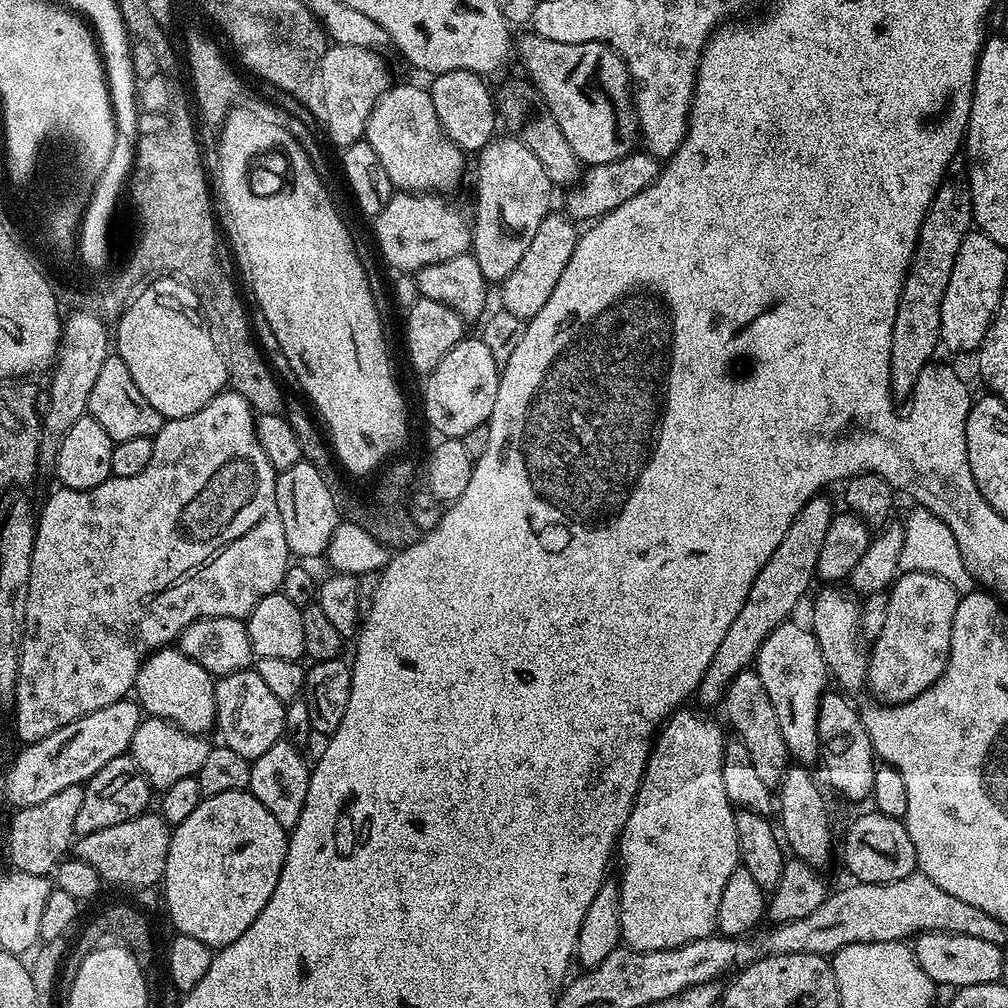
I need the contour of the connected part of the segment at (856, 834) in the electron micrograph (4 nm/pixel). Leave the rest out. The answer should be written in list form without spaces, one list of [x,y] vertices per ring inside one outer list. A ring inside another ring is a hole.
[[[875,810],[864,812],[848,828],[848,833],[844,836],[844,864],[848,867],[848,872],[853,881],[861,884],[870,882],[882,882],[889,884],[898,878],[906,878],[912,872],[917,871],[916,851],[914,842],[910,842],[910,834],[904,826],[903,820],[895,820],[886,814]]]

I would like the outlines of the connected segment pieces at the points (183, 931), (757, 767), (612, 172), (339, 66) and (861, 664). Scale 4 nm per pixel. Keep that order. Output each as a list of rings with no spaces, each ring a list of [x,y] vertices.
[[[227,792],[204,796],[199,806],[190,813],[186,822],[171,829],[172,837],[166,854],[166,870],[162,881],[164,904],[172,919],[175,931],[181,936],[198,938],[208,948],[219,950],[234,942],[262,914],[262,906],[270,902],[274,886],[282,874],[284,859],[288,853],[289,833],[270,815],[270,810],[258,802],[252,793]]]
[[[755,670],[740,672],[730,682],[722,701],[723,708],[736,731],[733,733],[744,743],[746,750],[750,750],[750,762],[754,762],[754,771],[760,775],[762,782],[770,786],[779,785],[790,766],[788,747],[782,738],[782,730],[778,730],[778,718],[774,714],[774,705],[770,703],[770,694],[766,694],[766,686],[762,686],[762,678],[758,678]]]
[[[646,150],[633,151],[631,156],[622,158],[618,162],[606,162],[605,164],[594,164],[583,169],[582,175],[575,184],[567,189],[568,197],[564,200],[563,211],[573,221],[588,220],[584,222],[595,222],[607,212],[613,212],[622,202],[628,202],[634,198],[634,194],[640,194],[658,178],[661,161],[651,156]]]
[[[333,43],[320,59],[318,83],[322,90],[322,123],[328,127],[328,136],[340,150],[359,144],[364,140],[364,127],[378,102],[378,98],[390,86],[388,64],[380,57],[381,53],[374,48],[363,48],[357,44]]]
[[[824,586],[812,604],[812,621],[810,627],[818,638],[818,646],[822,646],[822,658],[826,658],[828,670],[833,681],[836,680],[845,693],[853,694],[863,689],[868,682],[869,649],[866,637],[860,627],[860,604],[852,601],[847,591],[839,592],[839,587]]]

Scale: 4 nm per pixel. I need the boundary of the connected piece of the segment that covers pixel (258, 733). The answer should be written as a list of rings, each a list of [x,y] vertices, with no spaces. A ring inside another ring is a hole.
[[[254,670],[231,672],[216,680],[216,722],[215,731],[220,731],[223,747],[242,754],[242,758],[257,760],[274,742],[285,735],[285,701],[274,698],[274,693],[266,687],[266,682],[258,678]]]

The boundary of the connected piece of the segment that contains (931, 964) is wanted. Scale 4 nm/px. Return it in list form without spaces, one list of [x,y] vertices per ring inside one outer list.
[[[922,932],[915,937],[914,951],[922,970],[930,974],[934,983],[943,987],[945,984],[948,990],[995,984],[1003,977],[1000,975],[1004,972],[1005,949],[994,942],[985,942],[982,938],[970,938],[970,934]]]

